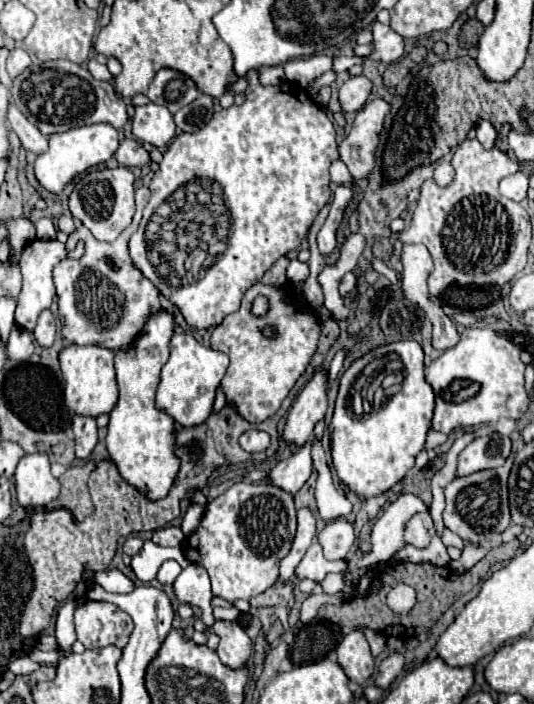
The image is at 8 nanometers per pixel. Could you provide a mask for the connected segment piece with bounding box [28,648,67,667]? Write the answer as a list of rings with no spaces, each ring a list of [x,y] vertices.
[[[35,648],[28,656],[40,665],[51,665],[56,667],[59,660],[65,656],[65,654],[67,654],[67,652],[63,650],[43,652]]]

